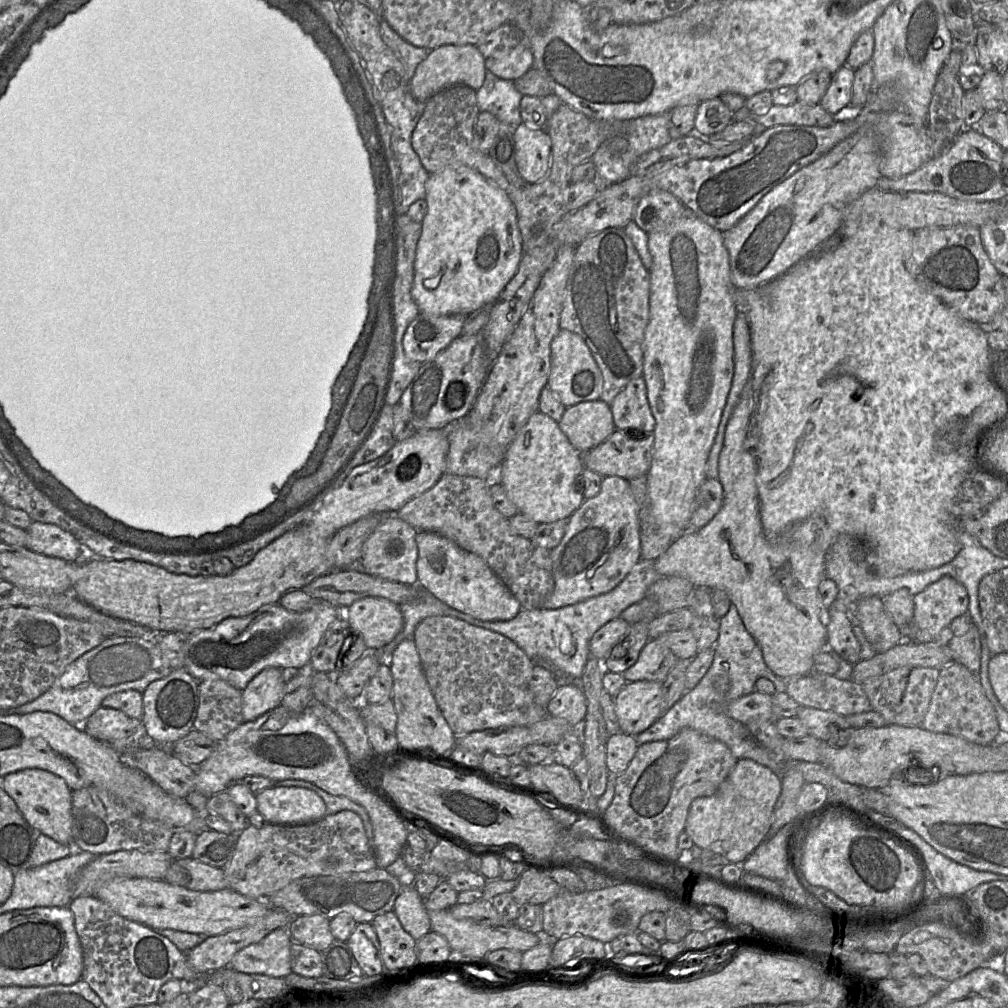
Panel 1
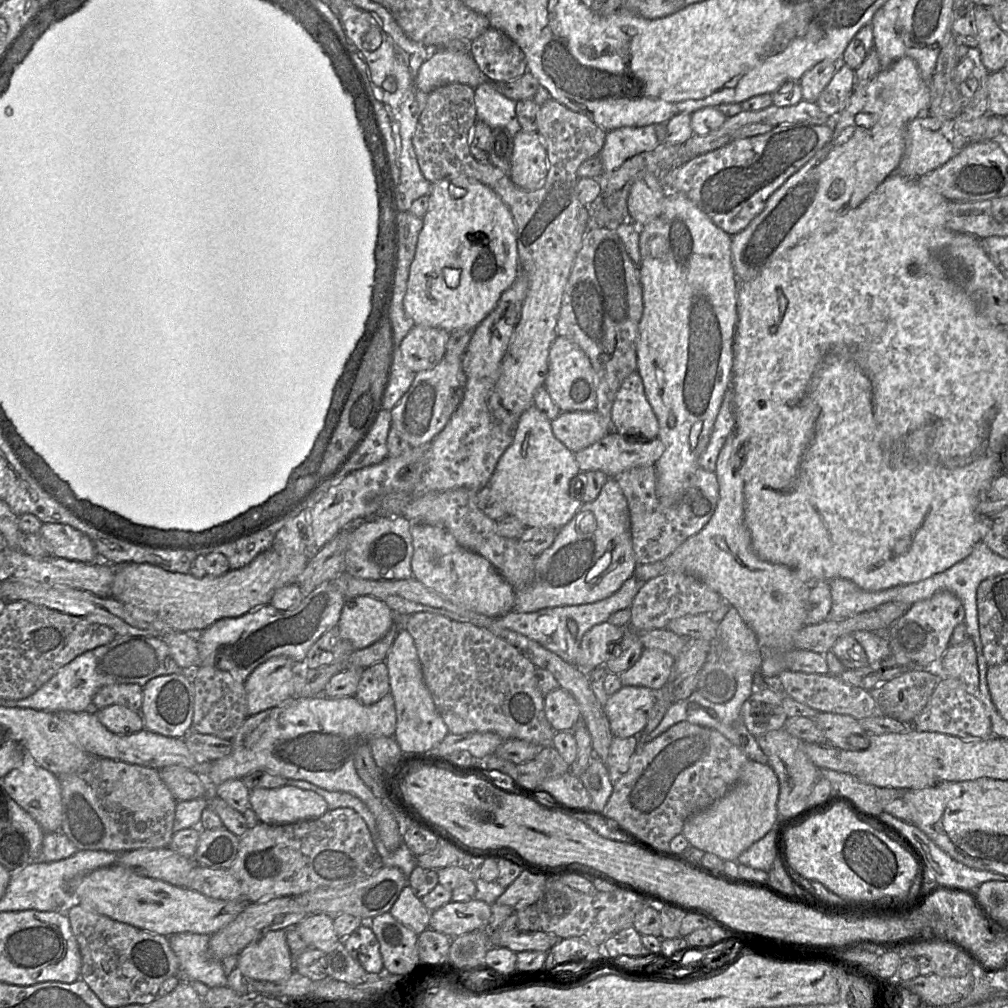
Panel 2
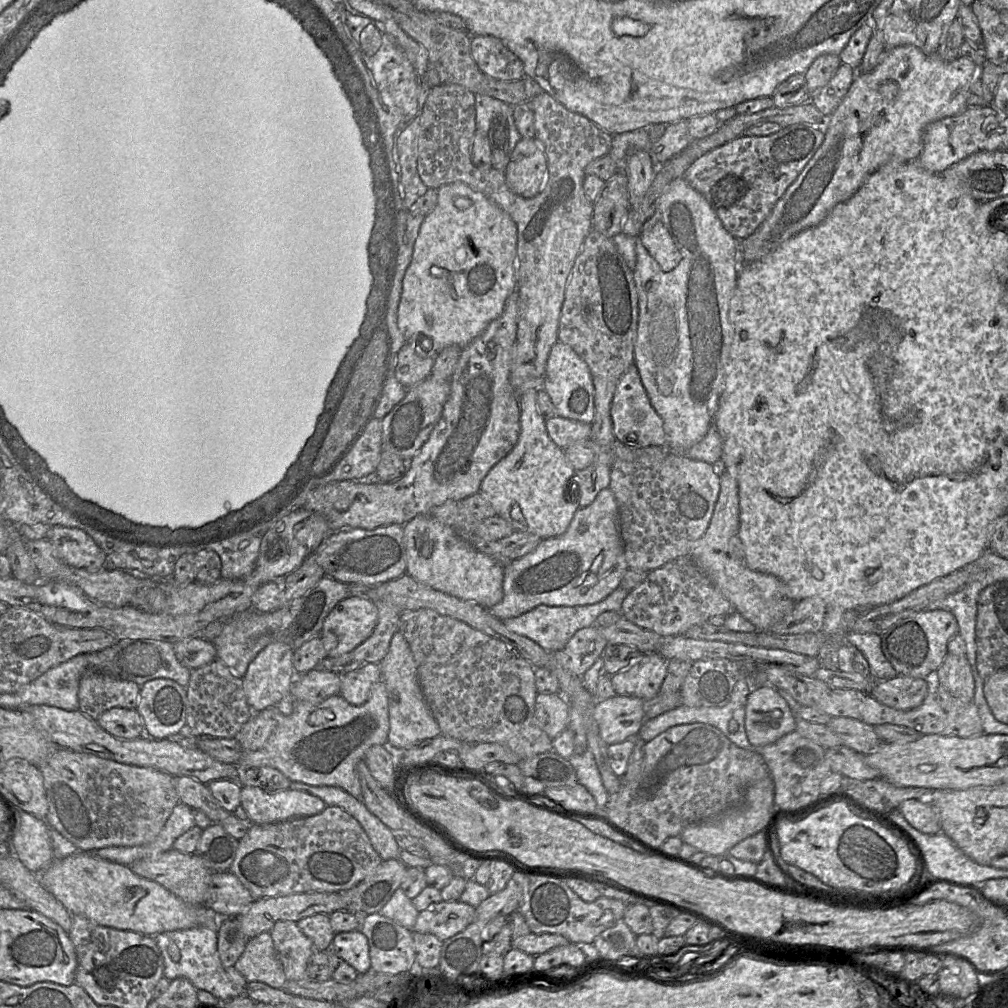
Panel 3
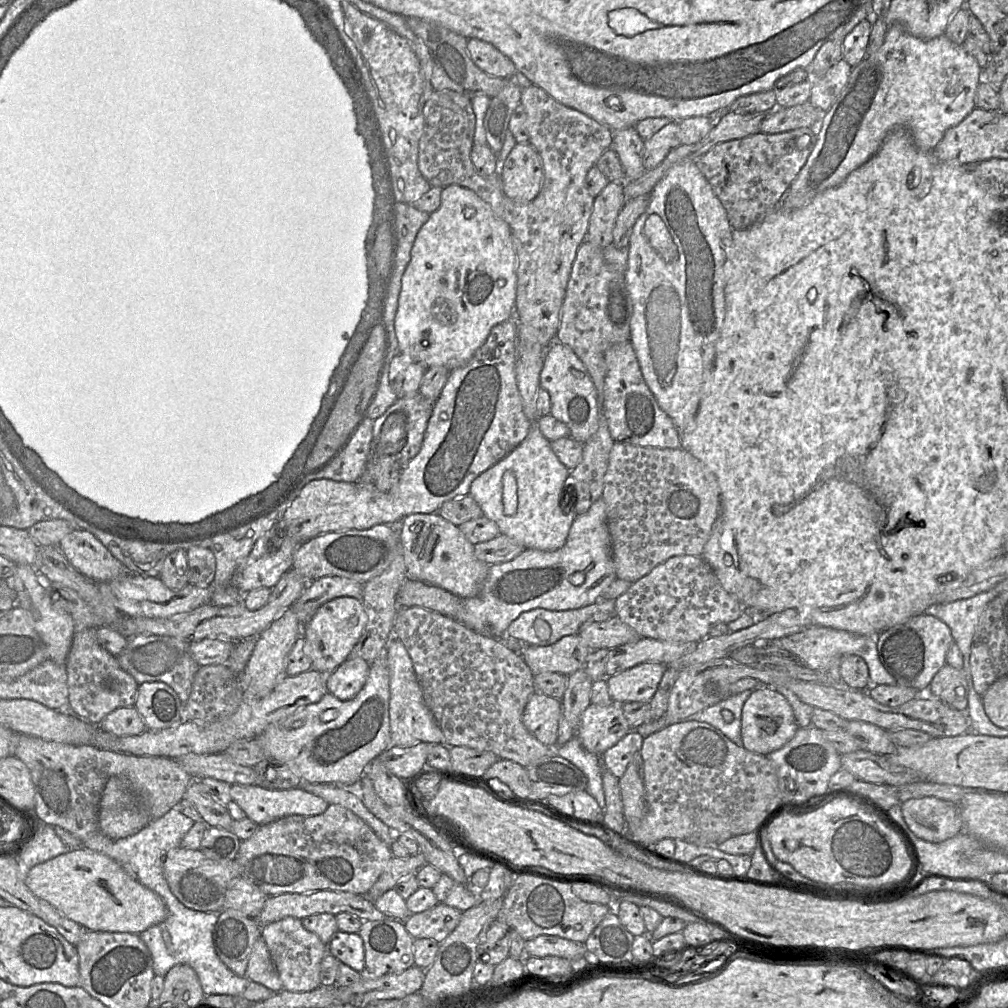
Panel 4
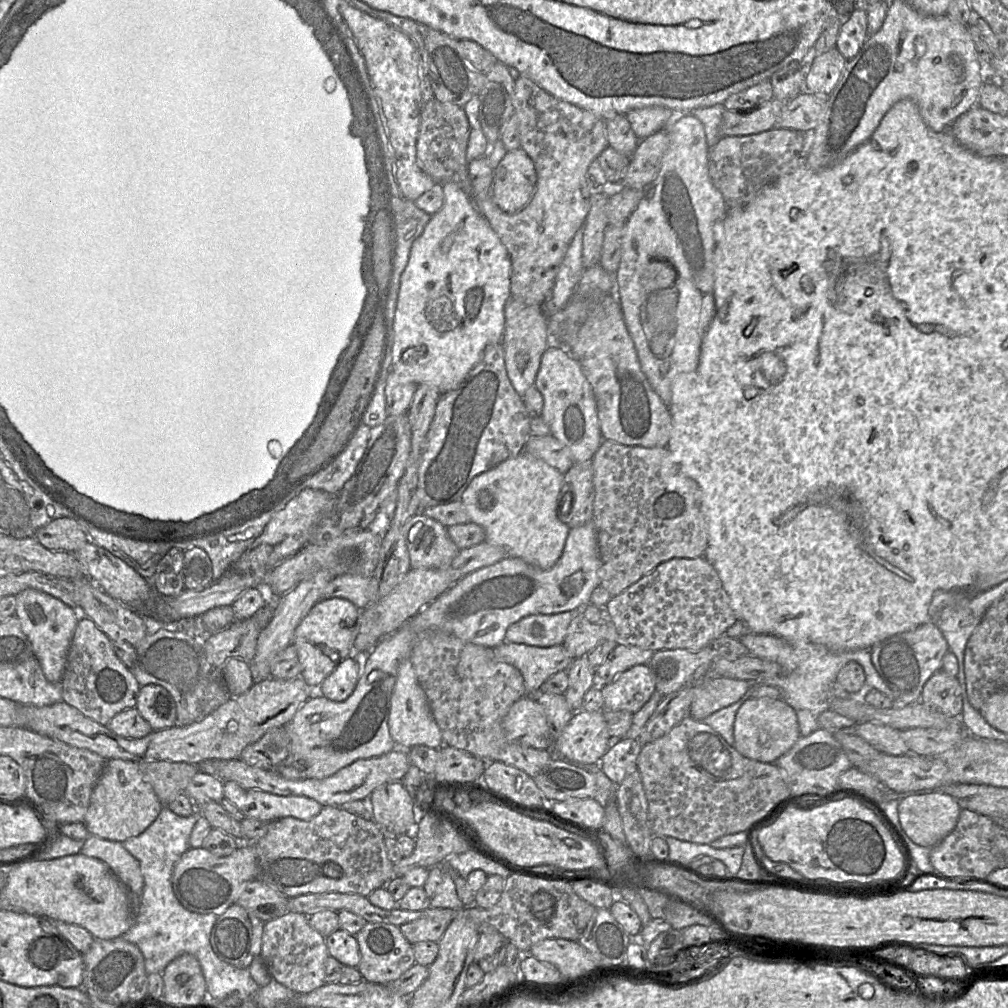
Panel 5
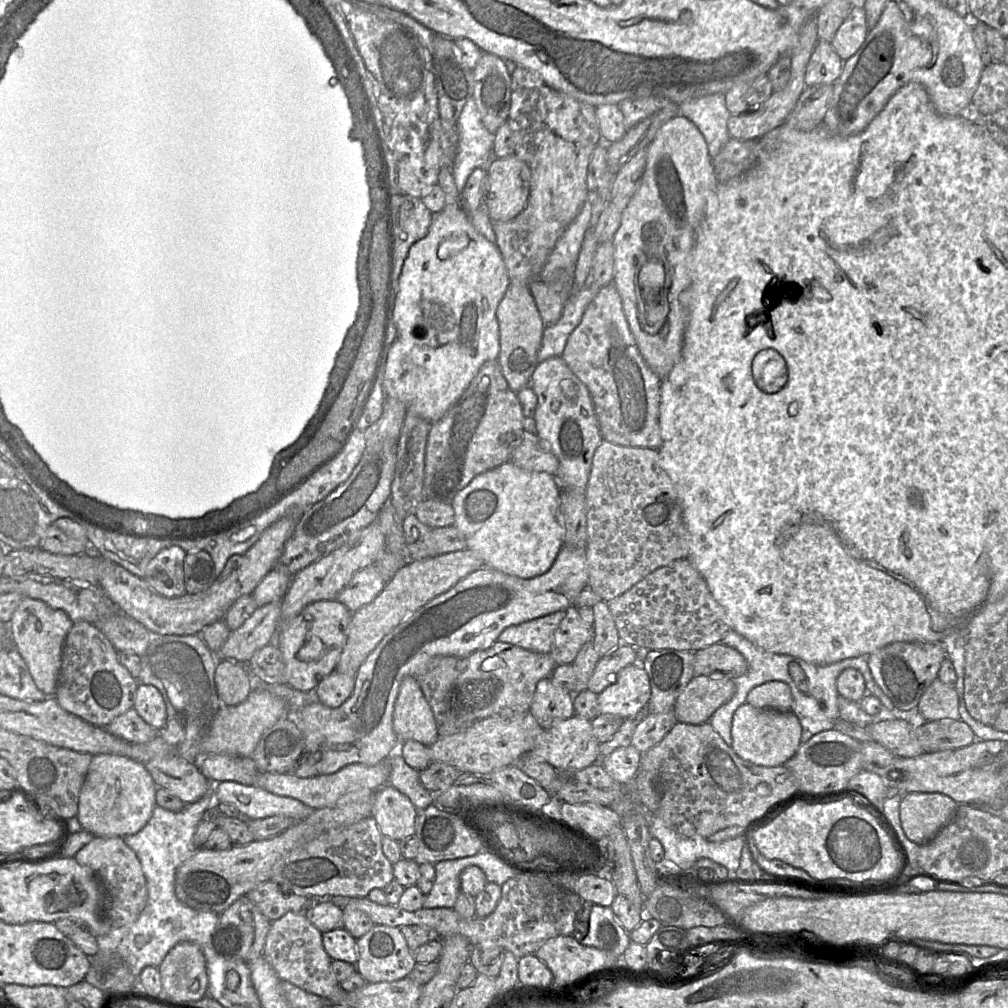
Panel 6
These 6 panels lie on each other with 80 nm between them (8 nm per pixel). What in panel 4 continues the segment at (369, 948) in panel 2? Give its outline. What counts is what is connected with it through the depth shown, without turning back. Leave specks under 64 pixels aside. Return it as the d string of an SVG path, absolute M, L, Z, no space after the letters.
M338 930L327 943L327 951L340 962L358 972L365 968L364 945L358 933Z

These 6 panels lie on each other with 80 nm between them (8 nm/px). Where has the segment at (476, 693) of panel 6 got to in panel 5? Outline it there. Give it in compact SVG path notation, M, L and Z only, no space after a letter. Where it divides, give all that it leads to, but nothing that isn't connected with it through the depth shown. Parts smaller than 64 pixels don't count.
M504 641L493 651L497 661L509 663L521 672L526 696L533 697L548 678L558 671L568 670L573 662L563 644L536 647Z

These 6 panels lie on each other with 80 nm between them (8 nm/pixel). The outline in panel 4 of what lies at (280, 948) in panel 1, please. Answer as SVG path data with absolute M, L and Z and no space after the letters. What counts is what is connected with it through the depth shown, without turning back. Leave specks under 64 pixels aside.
M259 936L253 945L247 964L245 977L262 984L273 992L284 989L282 981L271 959L265 940Z

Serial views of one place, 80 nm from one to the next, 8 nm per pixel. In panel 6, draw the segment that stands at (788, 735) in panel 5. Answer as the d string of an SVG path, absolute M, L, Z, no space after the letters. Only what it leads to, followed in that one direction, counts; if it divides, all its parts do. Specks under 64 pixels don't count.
M744 702L732 718L732 749L743 760L753 764L776 767L785 764L797 752L802 728L794 712L760 709Z

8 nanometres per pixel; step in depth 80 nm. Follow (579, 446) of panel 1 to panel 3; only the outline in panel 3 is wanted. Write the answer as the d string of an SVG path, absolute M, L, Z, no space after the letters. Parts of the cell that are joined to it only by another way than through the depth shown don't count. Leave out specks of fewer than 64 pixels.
M555 416L546 420L546 429L551 440L565 449L575 443L590 439L592 424Z

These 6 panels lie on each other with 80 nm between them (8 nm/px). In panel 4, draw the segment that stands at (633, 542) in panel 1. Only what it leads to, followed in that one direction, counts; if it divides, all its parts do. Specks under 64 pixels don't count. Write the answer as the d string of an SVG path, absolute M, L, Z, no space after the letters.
M599 498L586 513L575 516L561 548L555 551L528 548L510 561L490 565L480 592L463 599L464 625L499 639L507 635L510 623L523 612L535 608L562 611L593 604L616 579L606 504Z

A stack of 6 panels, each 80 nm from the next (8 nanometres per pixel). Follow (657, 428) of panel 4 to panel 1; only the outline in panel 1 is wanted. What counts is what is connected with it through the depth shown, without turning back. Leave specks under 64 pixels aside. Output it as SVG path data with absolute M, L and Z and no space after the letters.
M642 376L631 380L614 398L611 403L611 411L615 427L628 433L633 428L633 432L641 433L643 438L653 435L655 429L655 418L652 414L648 398L645 380Z

